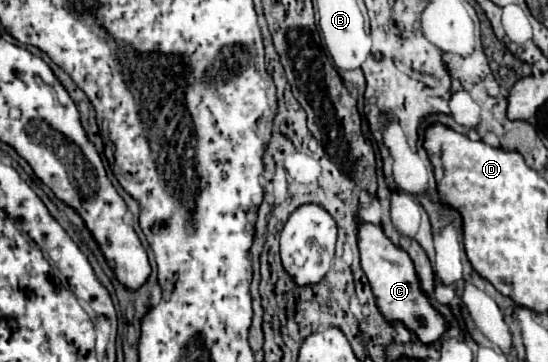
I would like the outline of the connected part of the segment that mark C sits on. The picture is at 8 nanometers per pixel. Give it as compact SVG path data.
M360 222L358 226L358 246L360 246L360 258L362 258L362 270L368 276L370 288L376 298L376 306L380 314L386 318L386 322L394 328L404 326L410 330L422 344L434 344L440 340L440 336L450 328L446 318L430 304L430 298L420 288L420 278L414 268L412 258L398 246L394 246L380 226Z

